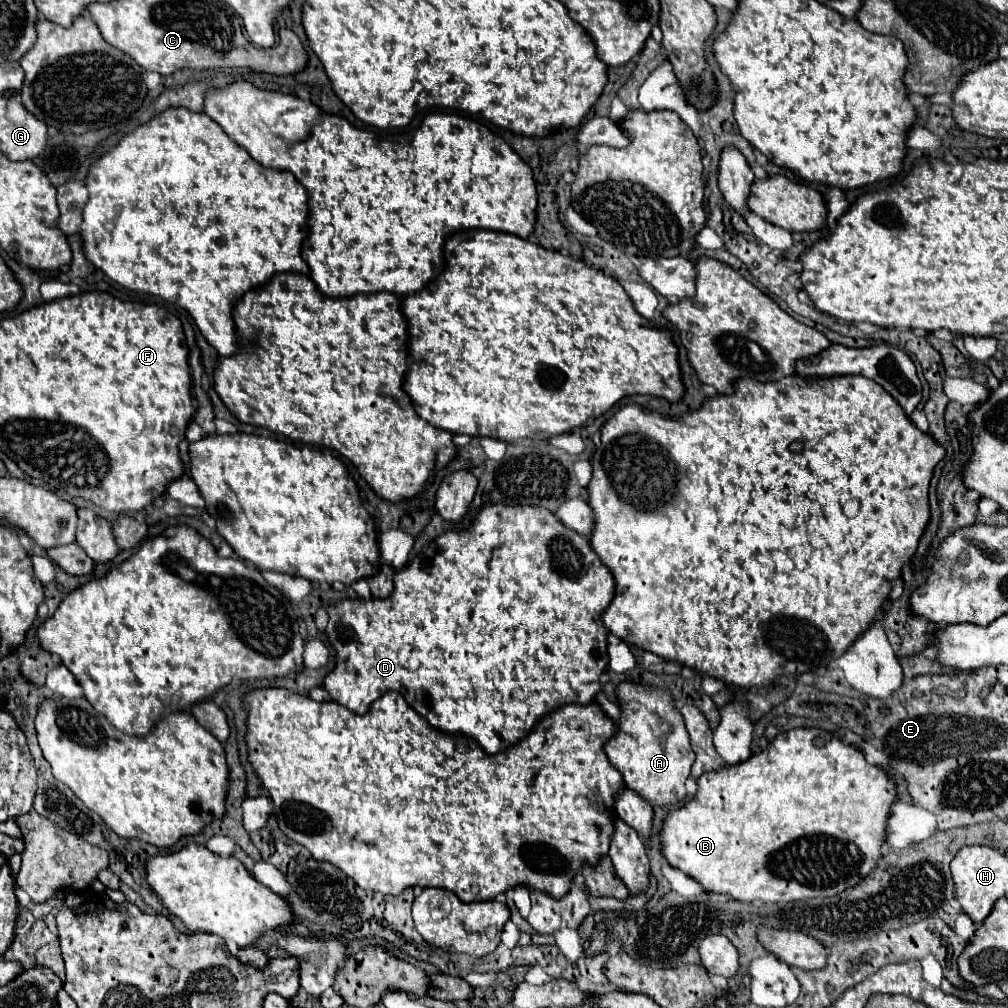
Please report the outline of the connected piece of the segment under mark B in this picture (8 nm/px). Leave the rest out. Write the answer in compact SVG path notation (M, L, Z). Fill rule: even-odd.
M792 729L786 733L778 733L776 739L770 741L770 745L764 751L752 755L742 763L726 765L718 771L702 773L700 779L696 779L696 785L698 791L694 793L694 797L682 807L668 811L668 815L664 817L660 827L660 851L672 867L680 869L684 875L698 881L706 891L724 893L736 901L746 901L746 903L750 901L778 903L778 901L798 901L798 899L812 899L812 897L832 897L842 893L846 887L854 887L862 877L874 871L876 861L882 857L884 827L886 827L888 811L896 801L896 787L888 779L884 769L880 769L878 765L870 765L858 749L854 749L852 745L844 743L842 739L822 729Z

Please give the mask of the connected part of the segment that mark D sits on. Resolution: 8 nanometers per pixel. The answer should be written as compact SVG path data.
M484 505L470 527L462 531L446 531L438 535L430 545L426 545L410 563L406 563L394 575L394 591L386 599L342 599L336 605L324 607L328 611L328 625L324 629L328 643L336 649L336 665L324 677L324 689L328 691L330 699L344 705L354 713L366 713L366 707L378 697L386 693L386 689L394 689L402 693L406 703L418 711L432 727L438 727L444 733L462 733L478 741L478 745L494 755L498 751L506 751L516 741L526 737L534 723L542 719L544 713L558 709L568 703L592 703L594 695L600 691L600 675L608 667L608 653L606 653L606 637L608 631L600 619L602 611L610 605L614 597L614 577L610 569L598 559L592 551L588 537L568 529L552 511L546 507L532 507L532 505Z

